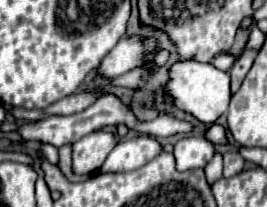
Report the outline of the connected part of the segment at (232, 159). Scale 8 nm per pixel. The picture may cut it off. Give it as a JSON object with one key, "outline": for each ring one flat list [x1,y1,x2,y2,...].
{"outline":[[229,151,223,155,223,177,233,177,243,171,243,157,237,151]]}

